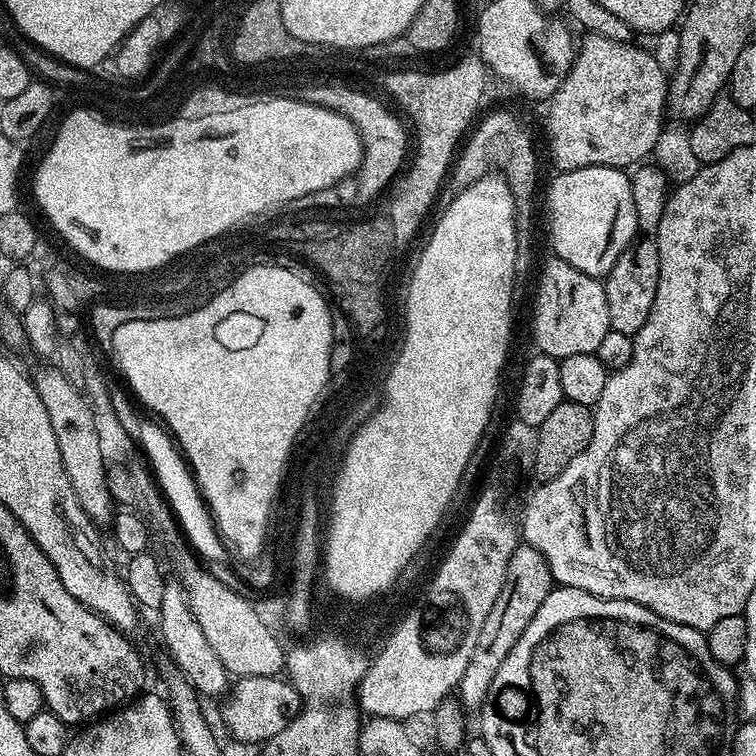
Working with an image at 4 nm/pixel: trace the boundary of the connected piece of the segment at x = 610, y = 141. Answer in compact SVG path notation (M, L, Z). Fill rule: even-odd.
M591 34L583 38L584 41L579 41L572 69L547 105L548 152L560 172L590 166L631 169L653 155L660 133L665 127L664 112L666 113L668 103L669 77L658 66L653 53L647 47L639 48L636 42Z

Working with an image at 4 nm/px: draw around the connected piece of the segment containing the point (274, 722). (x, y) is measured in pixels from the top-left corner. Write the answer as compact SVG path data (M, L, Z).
M276 676L239 677L231 685L231 696L232 700L223 701L224 724L229 734L244 744L263 745L264 741L274 738L274 734L286 730L286 726L302 711L302 701L296 688L287 679Z

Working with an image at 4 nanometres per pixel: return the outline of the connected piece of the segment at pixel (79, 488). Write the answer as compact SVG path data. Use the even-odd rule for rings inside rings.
M42 368L33 374L32 381L50 417L54 438L58 438L58 454L62 454L62 466L66 470L66 478L70 478L78 506L82 506L93 524L107 525L114 515L114 501L108 489L108 474L102 458L102 446L98 442L98 425L93 407L86 404L80 394L81 389L70 383L60 368Z

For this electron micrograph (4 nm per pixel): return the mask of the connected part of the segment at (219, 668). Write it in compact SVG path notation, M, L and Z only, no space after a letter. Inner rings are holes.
M165 583L162 590L162 606L158 609L160 616L160 636L172 655L172 660L177 664L179 675L184 676L201 697L223 697L230 688L230 673L224 669L222 662L214 654L214 650L206 642L198 622L192 617L188 608L188 599L184 597L184 589L179 583Z

